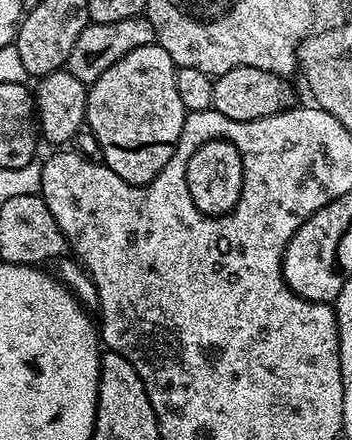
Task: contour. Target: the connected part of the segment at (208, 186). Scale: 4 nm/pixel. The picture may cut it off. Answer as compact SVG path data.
M211 137L206 142L201 141L195 151L191 151L191 159L187 159L182 178L186 194L198 208L199 215L221 217L236 211L243 204L241 196L247 184L247 159L240 146L227 139Z

